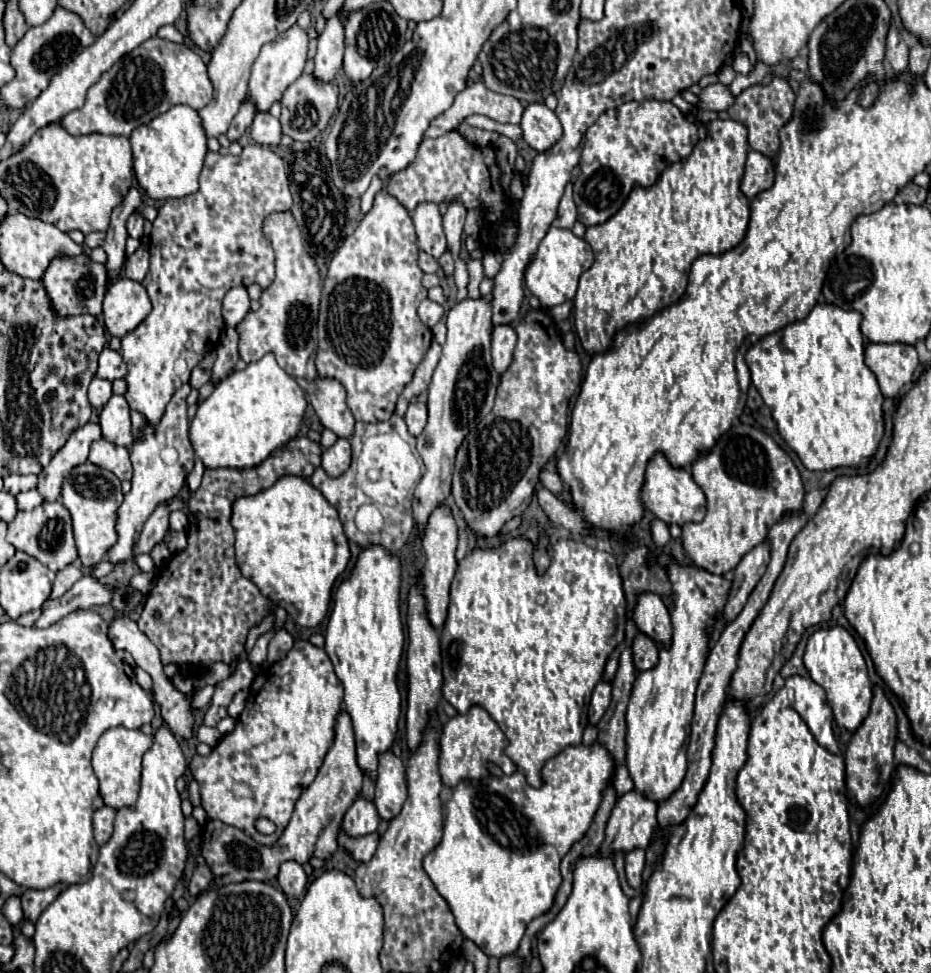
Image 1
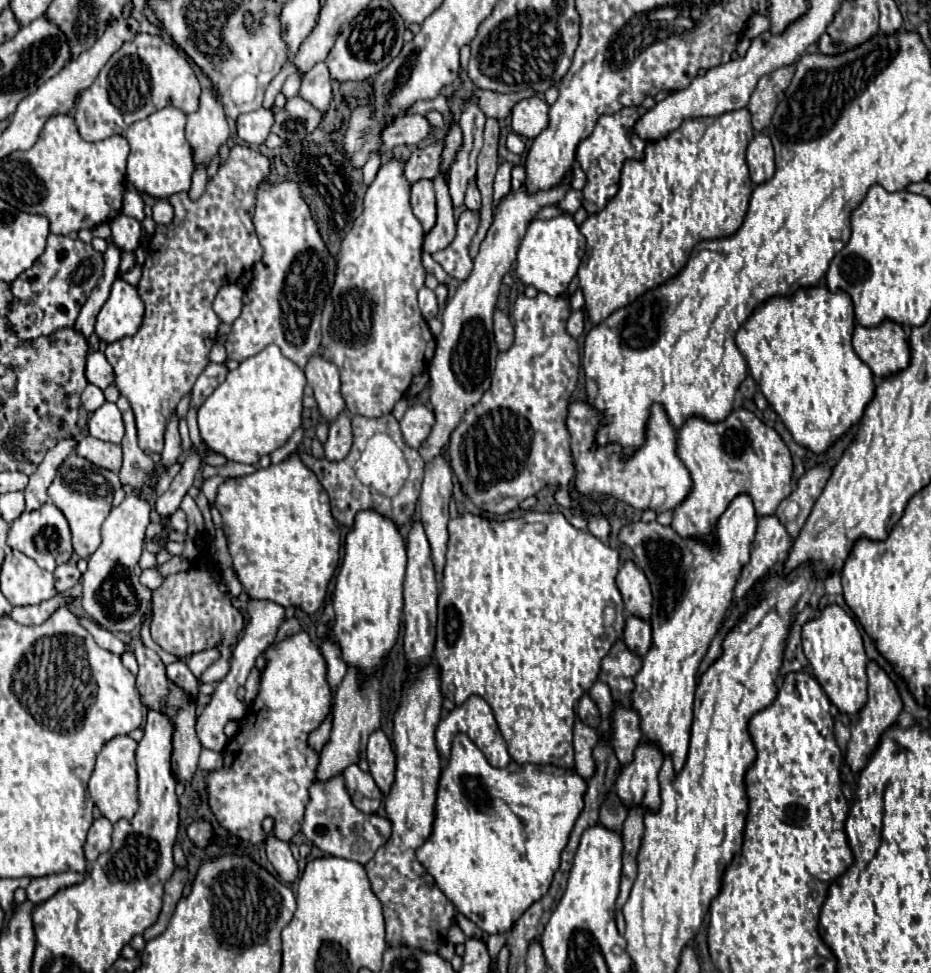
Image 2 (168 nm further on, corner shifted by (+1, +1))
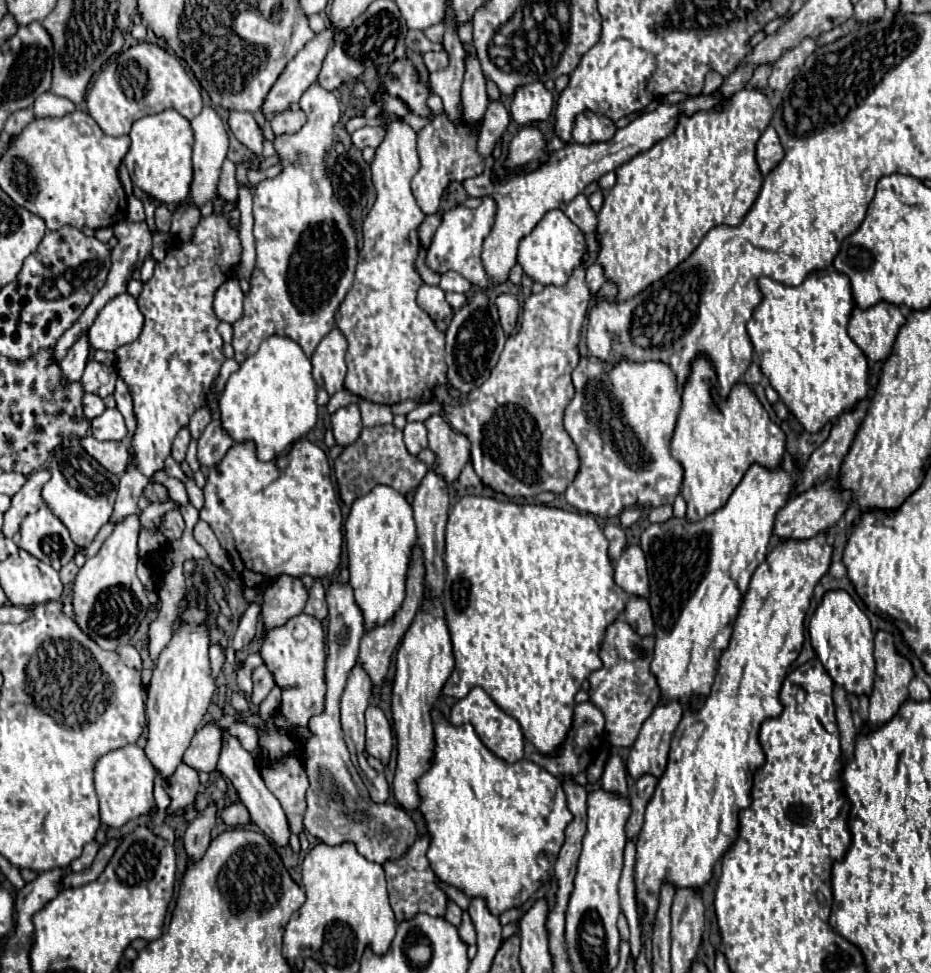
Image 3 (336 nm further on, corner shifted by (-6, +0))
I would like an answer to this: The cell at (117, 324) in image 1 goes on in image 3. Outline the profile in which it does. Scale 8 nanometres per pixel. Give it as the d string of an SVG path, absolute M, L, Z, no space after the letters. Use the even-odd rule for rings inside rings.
M127 292L119 294L119 298L113 298L107 306L103 306L89 328L91 348L115 352L119 346L139 338L143 322L145 318L137 306L137 300Z

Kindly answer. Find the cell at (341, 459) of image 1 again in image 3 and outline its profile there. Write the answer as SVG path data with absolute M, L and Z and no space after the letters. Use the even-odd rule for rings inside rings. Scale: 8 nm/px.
M349 404L345 408L339 408L331 416L331 426L333 426L333 436L335 436L337 446L341 446L341 448L351 446L359 438L361 428L363 428L357 404Z

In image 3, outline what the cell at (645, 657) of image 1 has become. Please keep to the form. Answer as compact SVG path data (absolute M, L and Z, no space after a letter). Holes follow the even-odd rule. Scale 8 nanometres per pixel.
M633 596L627 602L623 616L625 616L627 624L631 624L639 636L653 634L653 616L651 616L651 610L649 610L647 600Z

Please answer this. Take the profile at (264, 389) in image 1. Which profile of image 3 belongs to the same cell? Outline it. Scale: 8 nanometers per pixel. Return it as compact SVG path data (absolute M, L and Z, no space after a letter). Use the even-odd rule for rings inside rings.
M269 336L261 348L249 356L237 372L233 372L225 384L225 390L219 394L219 422L221 428L233 438L233 442L253 442L257 448L257 458L267 462L283 454L283 450L303 438L317 422L317 404L315 404L317 386L311 376L311 360L303 354L303 350L289 338Z

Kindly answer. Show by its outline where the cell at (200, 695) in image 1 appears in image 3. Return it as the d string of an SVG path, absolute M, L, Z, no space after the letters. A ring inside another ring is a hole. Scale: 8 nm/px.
M219 644L212 645L209 649L209 659L211 667L211 676L212 679L216 681L218 673L220 673L221 668L225 662L226 653L223 652Z

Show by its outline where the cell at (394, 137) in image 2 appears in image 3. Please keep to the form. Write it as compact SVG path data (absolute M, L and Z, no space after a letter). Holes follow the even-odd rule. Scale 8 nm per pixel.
M363 126L359 130L355 130L351 134L351 140L357 148L365 148L365 146L371 146L371 148L377 148L379 142L383 142L383 134L387 134L387 130L383 126Z

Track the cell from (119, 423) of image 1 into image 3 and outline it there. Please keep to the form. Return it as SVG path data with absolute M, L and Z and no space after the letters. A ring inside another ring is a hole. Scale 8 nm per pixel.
M107 408L101 416L91 420L91 430L97 440L123 440L127 426L117 408Z

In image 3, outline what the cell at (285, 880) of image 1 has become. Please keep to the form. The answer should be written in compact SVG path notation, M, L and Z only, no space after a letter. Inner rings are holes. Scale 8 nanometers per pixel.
M225 734L223 750L221 750L221 758L219 758L217 770L233 782L233 786L235 786L235 790L237 790L241 802L247 806L247 810L249 810L249 814L251 814L251 820L259 826L259 830L261 830L275 846L289 848L289 834L291 834L291 832L289 832L287 816L285 816L285 812L283 812L279 800L267 790L267 786L265 786L265 782L263 782L263 778L261 778L261 774L259 774L259 770L257 770L257 766L255 766L253 756L251 756L249 752L245 752L245 750L241 748L241 744L237 742L237 738L233 738L233 736L229 736L229 734Z

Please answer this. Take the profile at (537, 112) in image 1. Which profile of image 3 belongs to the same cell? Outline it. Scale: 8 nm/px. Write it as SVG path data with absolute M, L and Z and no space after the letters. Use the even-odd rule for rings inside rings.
M533 82L515 92L509 112L519 126L529 126L547 120L551 110L553 94L541 82Z

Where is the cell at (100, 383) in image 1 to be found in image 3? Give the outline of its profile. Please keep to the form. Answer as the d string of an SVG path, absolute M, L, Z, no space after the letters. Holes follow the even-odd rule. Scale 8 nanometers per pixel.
M85 394L85 396L83 396L83 410L85 410L85 416L87 416L89 420L93 420L93 418L97 418L99 414L103 414L105 402L103 402L103 398L99 398L97 394Z

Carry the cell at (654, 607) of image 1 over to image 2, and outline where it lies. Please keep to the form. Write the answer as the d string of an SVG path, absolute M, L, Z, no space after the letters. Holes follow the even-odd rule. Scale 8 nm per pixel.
M624 561L618 575L616 575L616 587L622 593L624 607L630 615L636 617L650 617L652 611L652 593L648 579L644 577L642 569L634 565L634 561Z

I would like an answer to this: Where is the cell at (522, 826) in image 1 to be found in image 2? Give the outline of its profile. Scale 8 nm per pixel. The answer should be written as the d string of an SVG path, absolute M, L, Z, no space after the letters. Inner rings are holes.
M458 733L452 739L450 757L438 779L432 835L416 849L416 857L434 877L440 891L454 903L456 911L466 915L488 935L508 933L528 905L548 893L552 875L560 865L560 853L584 807L584 789L586 781L576 775L576 771L554 765L518 765L510 761L504 769L496 769L466 733Z

